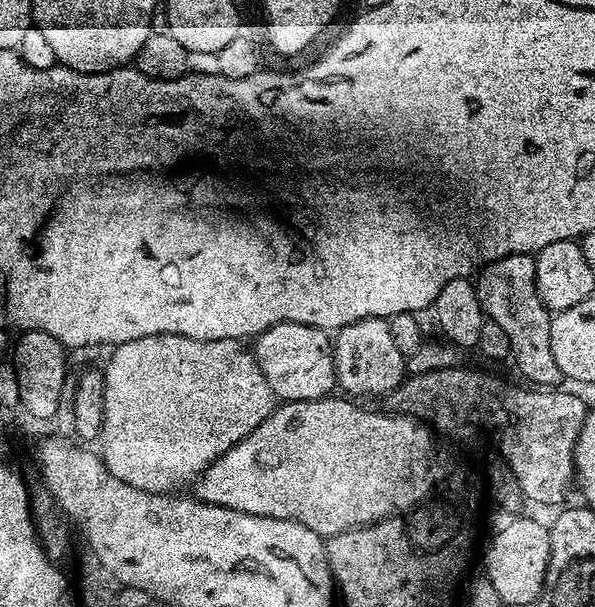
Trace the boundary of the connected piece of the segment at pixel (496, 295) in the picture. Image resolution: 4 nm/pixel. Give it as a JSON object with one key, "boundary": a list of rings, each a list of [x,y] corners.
{"boundary":[[[528,253],[508,255],[494,261],[480,270],[476,277],[478,299],[487,318],[500,323],[500,328],[508,334],[512,361],[527,377],[525,380],[536,387],[554,387],[563,380],[556,358],[552,356],[552,314],[538,294],[536,263]]]}

